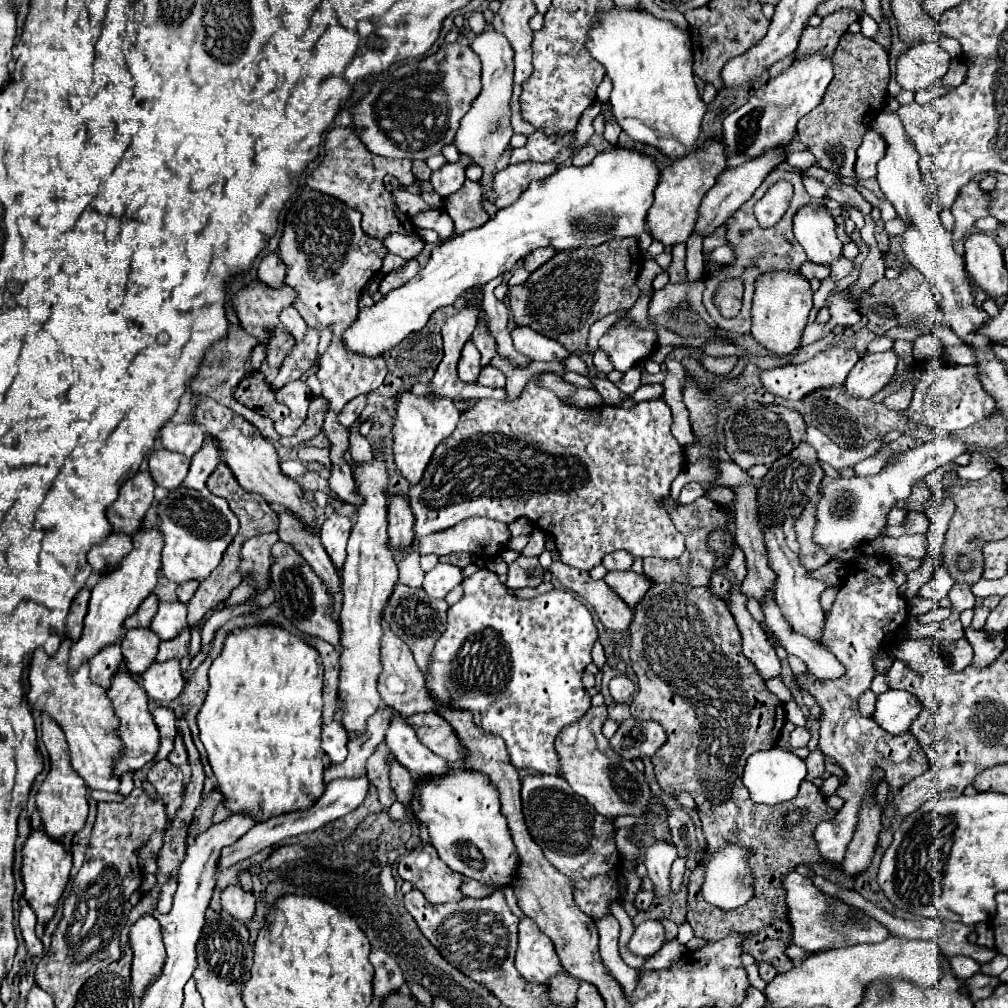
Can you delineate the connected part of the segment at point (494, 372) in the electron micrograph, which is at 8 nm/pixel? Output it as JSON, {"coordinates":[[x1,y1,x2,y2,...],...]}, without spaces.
{"coordinates":[[484,366,482,368,482,372,480,372,480,376,476,378,476,382,480,384,480,386,490,386,490,388,504,388,506,386,506,376,498,370,498,368,494,368,494,366]]}

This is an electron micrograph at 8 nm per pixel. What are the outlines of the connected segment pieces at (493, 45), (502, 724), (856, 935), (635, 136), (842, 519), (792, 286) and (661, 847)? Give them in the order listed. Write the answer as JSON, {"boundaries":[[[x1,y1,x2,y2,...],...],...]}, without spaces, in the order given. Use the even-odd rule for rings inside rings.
{"boundaries":[[[494,30,478,34,474,38,474,42,470,44,470,48,482,60,482,92,476,96,476,100,472,100,470,110,460,120,460,128,456,132,454,144,460,154,468,156,476,166,480,166,484,170,482,178,478,180,478,184,482,186,482,202,480,204,488,216,494,216,498,212,498,208,490,202,488,196,492,192,496,162,500,160,502,152,510,146,510,138,514,136,514,130,510,124,510,96,512,96,512,84,514,84,514,62,512,62,514,50,512,50,510,42,506,40,506,36,502,36]],[[482,568,462,582,464,596,450,606,448,624,442,638,436,642,430,662,430,674,426,688,436,700,434,712,440,712,440,704,452,704,452,708,472,710,474,722,486,732,504,738,510,762,516,768,532,768,542,774,560,772,560,756,554,748,556,736,564,726,580,720,590,708,590,696,582,686,584,668,592,662,590,652,598,640,588,608,568,590,554,588,548,594,524,600,508,594,498,574]],[[796,870,788,872,782,878,782,886,786,890,786,908,788,908,788,922,792,924,792,940,796,946,804,948,806,952,816,952,822,948,842,948,842,946,854,946,862,942,882,942,888,938,888,928,870,918,868,914,860,912,858,916,850,914,850,906,836,902,830,896,824,896,808,878,798,874],[838,916,838,918,830,918],[848,920,862,922,862,928,844,928]],[[616,6,612,12,598,16,598,22,590,30,590,40,586,46,590,56,596,58,600,64,604,64,606,74,610,76,614,84,610,94,610,104,614,108,616,122,634,142,654,146,670,160,682,160,686,154,698,150,698,138,702,134,702,118,708,106,698,94,694,82,692,44,690,44,690,34,686,30,680,30,670,22,658,20,644,10,636,12]],[[948,434,944,438,936,438,924,442,914,450,906,450,896,464,886,464,882,472,866,478,838,478,830,480,824,486,824,496,818,502,818,524,814,530,814,542,828,550,828,554,836,554,846,550,862,540,872,540,882,534,886,528,886,514,894,508,896,500,904,500,910,496,910,488,920,478,928,476,938,466,954,462,968,444,958,434]],[[768,272,756,280,752,300,752,330,750,334,758,344,766,346,772,354,790,354,800,346,800,336,812,310,812,288,800,272]],[[658,842,646,848,646,868,648,876,654,882,656,900,670,900,670,866,678,858,676,846,668,842]]]}

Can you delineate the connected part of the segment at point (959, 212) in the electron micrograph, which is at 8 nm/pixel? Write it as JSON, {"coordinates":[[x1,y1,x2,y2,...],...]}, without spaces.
{"coordinates":[[968,182,958,192,958,198,950,210,954,216,954,230,952,230,954,244,964,240,966,232,974,228,974,222,978,218,990,214,990,204,992,204,992,194,988,190,982,190,978,182]]}

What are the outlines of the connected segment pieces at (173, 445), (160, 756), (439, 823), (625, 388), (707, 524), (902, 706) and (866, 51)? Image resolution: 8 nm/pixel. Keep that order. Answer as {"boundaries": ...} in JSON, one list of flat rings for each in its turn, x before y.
{"boundaries":[[[168,422,160,430,160,438,162,438,164,448,168,448,172,452,182,452,184,456,192,458,192,454,202,446,204,428,200,428,200,424,196,424,196,422,190,422,190,424]],[[158,706,158,708,152,712,152,716,154,716,154,722,156,722,158,730,160,730,160,750,158,750,158,754,156,754,154,759,141,769,145,775,147,775,153,765,160,760,164,760,164,758,172,752,172,748,174,748,174,738,176,738,176,734,178,734,178,730,176,730,176,716,174,716,172,708]],[[452,768,444,780,414,782,416,796,412,798,412,812,416,812,416,822,428,828,430,844,436,848,440,860,468,878,498,888,510,884,518,868,518,856,500,812,500,794,492,784,488,784,480,772,464,772,464,768]],[[634,366,634,368,630,368,626,374,624,374,624,378,620,380,620,382,616,382,616,386,624,392,624,394,628,394,628,396,632,396,634,394,634,390,640,386,640,368,638,366]],[[670,496,664,500,664,508,670,516,670,520,674,522,676,530,686,538,686,550,680,558,674,560,662,560,662,558,648,558,644,560,644,574,648,580,652,582,684,582,684,584,692,584,692,586,706,586,710,582,710,574,718,572,718,562,714,558,714,552,706,546,706,536,718,528,718,526,726,526,728,524,728,514,716,506,710,498,702,496,698,498,694,504,676,504]],[[888,690,878,696,874,720,890,734,902,734,922,712,922,702,906,690]],[[844,34,832,58,834,78,822,98,822,104,808,112,800,122,796,136,816,156,818,166,838,176,854,178,856,150,868,132,872,120,886,106,886,86,890,80,888,50,864,34]]]}

